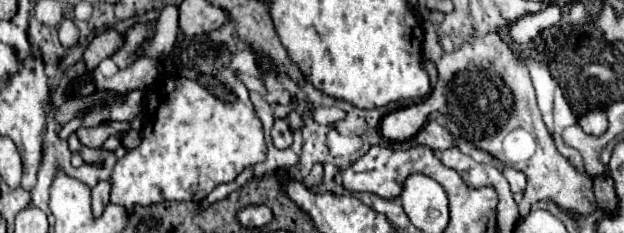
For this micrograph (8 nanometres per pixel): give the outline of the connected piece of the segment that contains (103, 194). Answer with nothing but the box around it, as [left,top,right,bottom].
[92,180,110,216]

